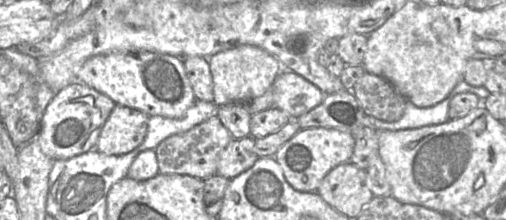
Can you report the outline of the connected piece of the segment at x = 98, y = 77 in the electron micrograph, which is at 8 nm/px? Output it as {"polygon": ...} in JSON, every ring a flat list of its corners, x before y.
{"polygon":[[141,51,95,55,81,66,77,82,107,95,117,105,139,110,148,116,181,118,196,101,183,59,168,54]]}

